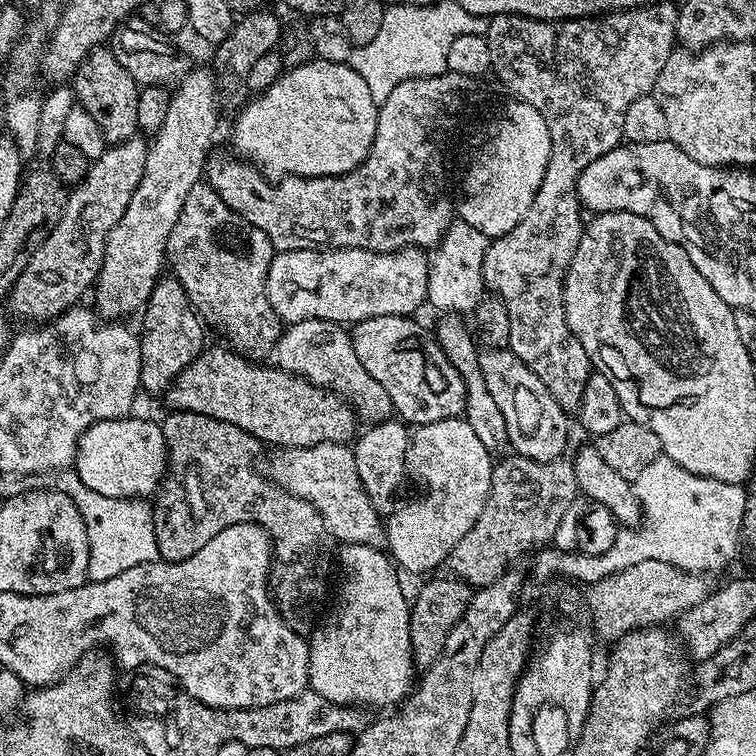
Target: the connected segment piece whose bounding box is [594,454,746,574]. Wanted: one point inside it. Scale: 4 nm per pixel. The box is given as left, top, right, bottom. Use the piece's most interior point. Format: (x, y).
(693, 522)

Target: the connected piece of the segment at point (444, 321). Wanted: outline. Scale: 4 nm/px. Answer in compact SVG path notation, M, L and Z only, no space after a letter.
M444 314L437 322L434 335L436 341L440 343L441 350L450 358L454 370L462 374L464 383L464 415L470 430L474 430L475 436L486 446L486 450L493 454L504 454L509 451L510 445L506 434L506 418L502 418L502 410L498 410L498 405L494 403L494 398L490 395L490 390L486 386L486 378L482 378L480 369L480 353L478 341L470 327L469 321L460 314Z

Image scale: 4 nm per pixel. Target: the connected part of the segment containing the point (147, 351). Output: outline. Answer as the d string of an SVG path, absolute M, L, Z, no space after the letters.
M171 274L161 275L156 281L148 303L142 309L144 321L138 327L140 349L142 350L142 374L140 387L146 393L156 396L167 393L168 387L198 358L198 354L206 347L204 341L205 325L201 317L192 307L190 298L184 287Z

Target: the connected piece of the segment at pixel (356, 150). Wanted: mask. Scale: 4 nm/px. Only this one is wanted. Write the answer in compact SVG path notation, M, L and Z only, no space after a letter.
M319 58L281 73L261 96L254 97L252 101L249 99L239 109L240 117L232 128L232 144L240 151L237 153L250 158L251 163L272 178L287 175L341 176L358 167L366 158L376 133L378 105L366 82L349 63L335 64Z

